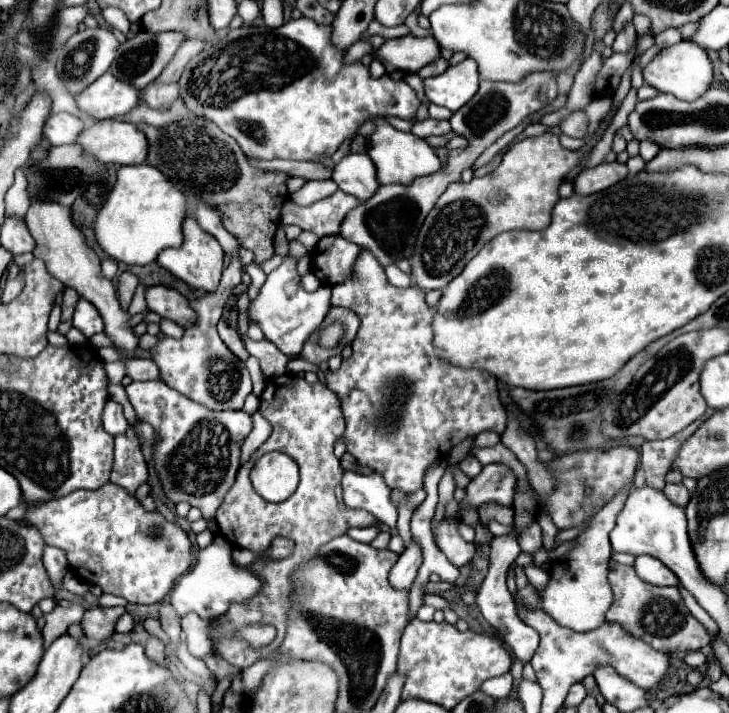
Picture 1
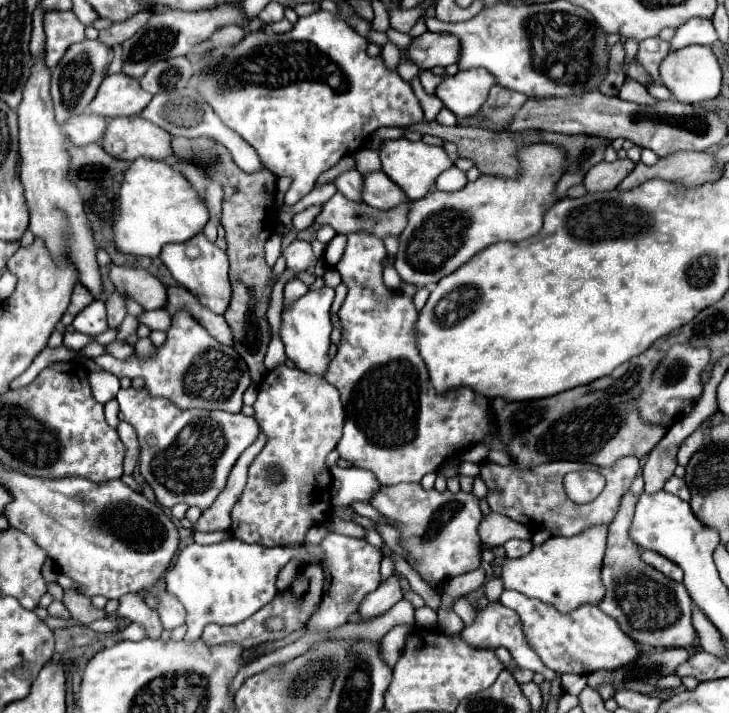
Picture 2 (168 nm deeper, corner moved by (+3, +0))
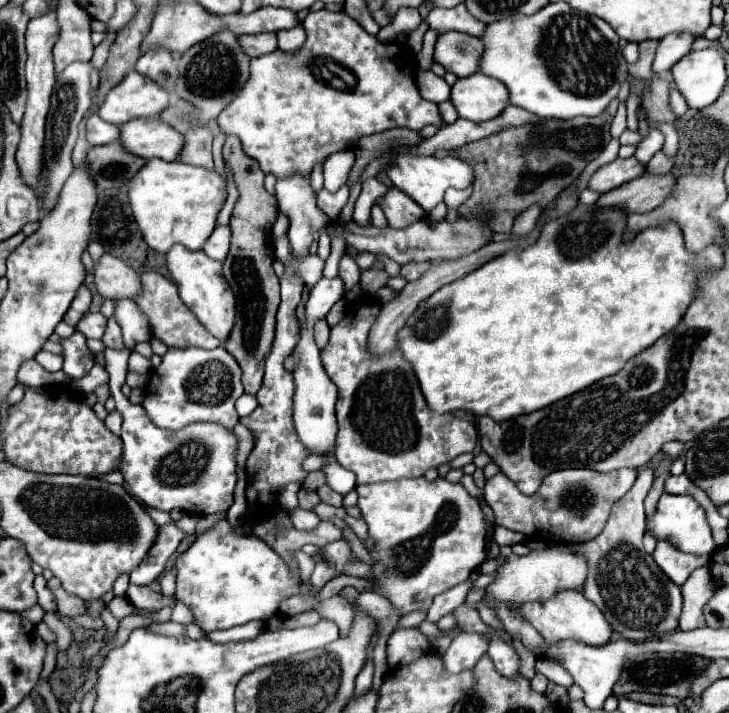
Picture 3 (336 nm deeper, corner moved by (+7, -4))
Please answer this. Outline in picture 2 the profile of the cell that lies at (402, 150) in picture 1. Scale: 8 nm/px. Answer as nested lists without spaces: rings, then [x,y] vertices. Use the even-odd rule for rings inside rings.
[[[406,138],[388,140],[380,150],[380,160],[382,160],[382,170],[388,174],[388,178],[392,178],[392,182],[396,182],[408,194],[410,200],[424,198],[430,192],[430,188],[436,184],[436,178],[444,170],[454,166],[452,158],[444,152],[444,148],[428,146],[424,142],[410,142]]]

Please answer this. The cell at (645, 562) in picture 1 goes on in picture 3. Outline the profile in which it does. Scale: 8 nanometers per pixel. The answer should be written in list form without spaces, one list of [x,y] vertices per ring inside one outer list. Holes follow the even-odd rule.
[[[660,540],[656,544],[656,550],[654,550],[652,558],[660,566],[660,570],[678,586],[682,586],[686,582],[686,578],[690,576],[690,572],[694,568],[700,568],[708,562],[704,556],[698,558],[698,556],[684,554],[684,552],[676,550],[670,542],[664,542],[664,540]]]

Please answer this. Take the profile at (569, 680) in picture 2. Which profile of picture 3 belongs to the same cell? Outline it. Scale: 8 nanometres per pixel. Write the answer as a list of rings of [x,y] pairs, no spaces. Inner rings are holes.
[[[538,660],[536,662],[536,670],[540,674],[544,674],[548,680],[560,684],[560,686],[566,686],[570,688],[574,682],[572,682],[572,676],[568,672],[562,670],[562,666],[558,662],[552,662],[552,660]]]

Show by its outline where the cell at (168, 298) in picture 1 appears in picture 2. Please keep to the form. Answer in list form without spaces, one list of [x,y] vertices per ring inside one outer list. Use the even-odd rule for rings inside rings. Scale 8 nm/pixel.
[[[110,262],[108,266],[110,280],[122,296],[136,300],[144,310],[158,310],[166,304],[166,288],[164,284],[142,268],[116,266]]]

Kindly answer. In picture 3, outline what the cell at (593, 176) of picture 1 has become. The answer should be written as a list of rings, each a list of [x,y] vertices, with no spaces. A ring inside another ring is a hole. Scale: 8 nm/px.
[[[634,156],[628,158],[628,160],[616,158],[612,164],[606,164],[592,174],[592,178],[588,182],[588,188],[598,192],[598,194],[604,194],[604,192],[610,192],[610,190],[642,176],[644,170],[646,170],[646,166],[640,164]]]

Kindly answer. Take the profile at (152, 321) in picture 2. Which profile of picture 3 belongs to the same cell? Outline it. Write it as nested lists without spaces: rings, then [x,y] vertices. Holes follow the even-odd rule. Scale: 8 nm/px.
[[[118,300],[116,302],[116,312],[114,312],[122,334],[124,334],[124,344],[128,348],[134,348],[138,342],[148,342],[152,338],[152,328],[150,322],[144,318],[142,310],[136,308],[134,300]]]

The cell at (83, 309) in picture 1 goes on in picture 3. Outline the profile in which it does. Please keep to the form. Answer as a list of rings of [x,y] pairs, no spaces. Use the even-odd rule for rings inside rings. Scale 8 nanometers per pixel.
[[[86,312],[76,324],[76,330],[82,332],[86,338],[102,338],[106,330],[106,318],[100,312]]]

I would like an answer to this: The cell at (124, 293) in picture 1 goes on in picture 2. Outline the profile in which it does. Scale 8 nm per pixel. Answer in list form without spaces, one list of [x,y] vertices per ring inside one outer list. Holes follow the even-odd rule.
[[[112,294],[108,300],[106,300],[106,308],[108,308],[108,326],[118,330],[124,316],[126,316],[126,306],[124,306],[124,296],[122,294]]]

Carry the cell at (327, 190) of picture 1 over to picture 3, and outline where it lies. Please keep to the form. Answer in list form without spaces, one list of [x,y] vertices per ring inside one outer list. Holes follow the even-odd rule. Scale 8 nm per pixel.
[[[336,152],[324,162],[324,188],[336,192],[348,182],[350,168],[354,164],[354,152]]]

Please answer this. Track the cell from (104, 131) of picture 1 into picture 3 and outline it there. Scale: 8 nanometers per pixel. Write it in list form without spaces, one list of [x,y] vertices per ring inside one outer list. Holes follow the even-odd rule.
[[[136,118],[120,126],[120,146],[140,158],[176,160],[184,136],[158,118]]]

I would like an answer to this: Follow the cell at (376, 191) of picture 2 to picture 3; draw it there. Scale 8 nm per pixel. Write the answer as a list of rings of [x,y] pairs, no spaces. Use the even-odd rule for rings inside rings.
[[[388,188],[380,198],[380,208],[392,228],[404,228],[424,216],[424,210],[398,188]]]

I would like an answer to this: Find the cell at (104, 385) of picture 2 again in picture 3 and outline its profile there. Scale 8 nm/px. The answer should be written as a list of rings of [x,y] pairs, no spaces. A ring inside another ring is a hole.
[[[74,332],[70,338],[60,342],[64,348],[64,374],[72,380],[80,380],[94,366],[94,356],[86,346],[86,338],[80,332]]]

